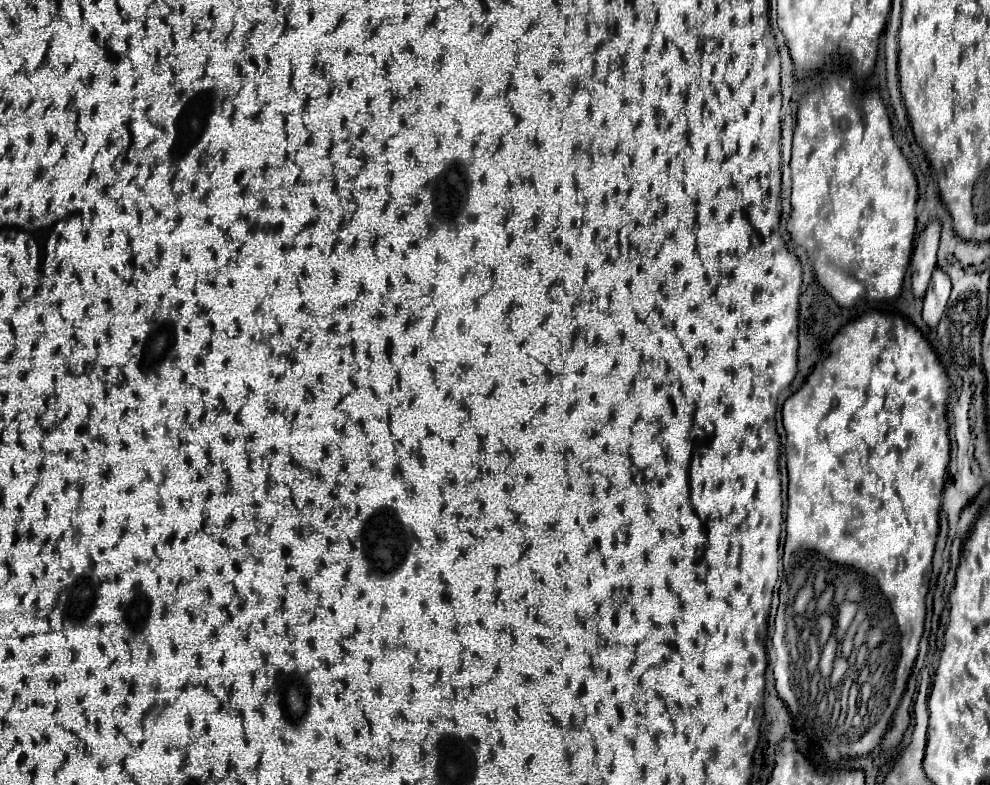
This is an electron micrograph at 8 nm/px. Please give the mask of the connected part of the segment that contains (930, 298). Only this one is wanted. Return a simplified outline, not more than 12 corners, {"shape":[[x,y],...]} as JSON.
{"shape":[[934,270],[924,296],[922,318],[936,326],[948,296],[946,272]]}

